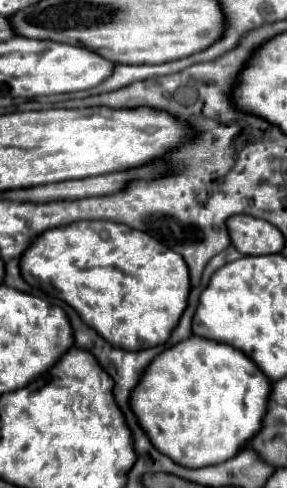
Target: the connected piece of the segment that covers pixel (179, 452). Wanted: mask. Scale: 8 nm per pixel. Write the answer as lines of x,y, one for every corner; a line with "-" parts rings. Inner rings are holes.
193,335
165,349
153,359
153,365
145,369
141,381
137,383
137,389
133,389
129,407
137,413
141,429
145,429
149,441
157,451
165,453
169,459
183,467
205,467
227,461
239,449
243,449
255,433
259,433
267,409
269,391
269,379
239,349

